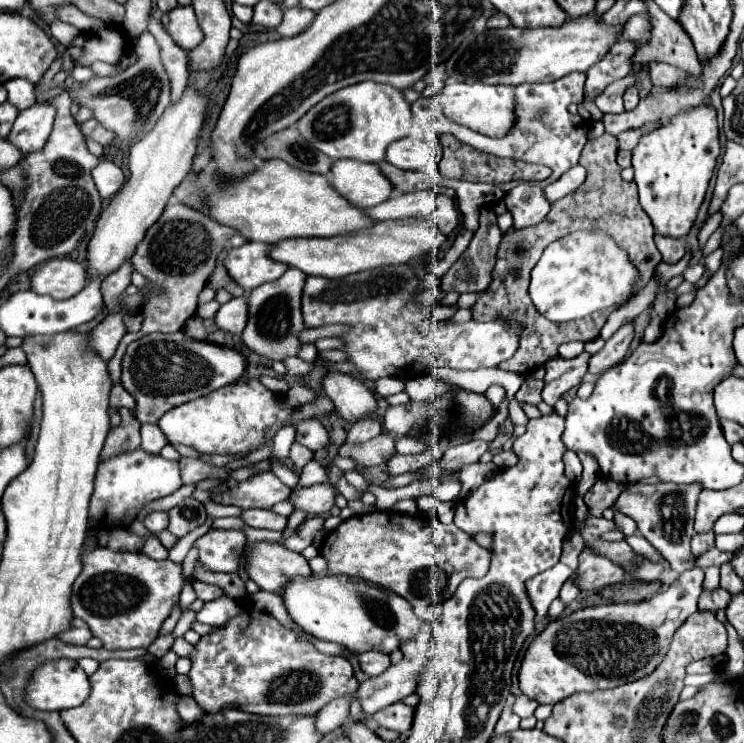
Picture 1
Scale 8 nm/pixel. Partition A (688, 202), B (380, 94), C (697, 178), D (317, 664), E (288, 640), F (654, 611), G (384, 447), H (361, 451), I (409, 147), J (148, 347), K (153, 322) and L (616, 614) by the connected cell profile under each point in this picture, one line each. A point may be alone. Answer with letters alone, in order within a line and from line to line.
A C
B
D E
F L
G H
I
J
K

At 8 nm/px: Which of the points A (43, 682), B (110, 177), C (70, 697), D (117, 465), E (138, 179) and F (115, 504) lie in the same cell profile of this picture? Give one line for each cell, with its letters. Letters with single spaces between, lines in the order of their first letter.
A C
B
D F
E

